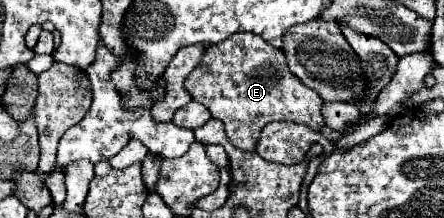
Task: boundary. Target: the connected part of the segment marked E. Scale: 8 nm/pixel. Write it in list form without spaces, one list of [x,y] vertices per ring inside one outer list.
[[[240,32],[224,42],[206,46],[200,64],[190,72],[184,86],[192,100],[204,104],[212,118],[224,122],[228,140],[240,150],[252,152],[262,128],[274,120],[290,120],[314,130],[324,126],[320,114],[324,100],[290,74],[282,50],[250,32]]]

